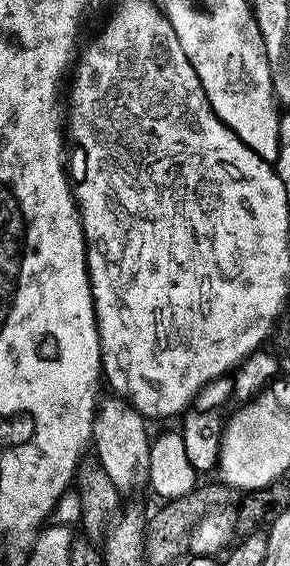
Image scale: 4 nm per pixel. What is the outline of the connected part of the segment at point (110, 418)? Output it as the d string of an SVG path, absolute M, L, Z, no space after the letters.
M105 397L97 407L92 427L92 450L95 459L109 475L110 482L122 496L128 496L128 493L147 481L151 439L146 430L146 418L121 397L109 397Z

